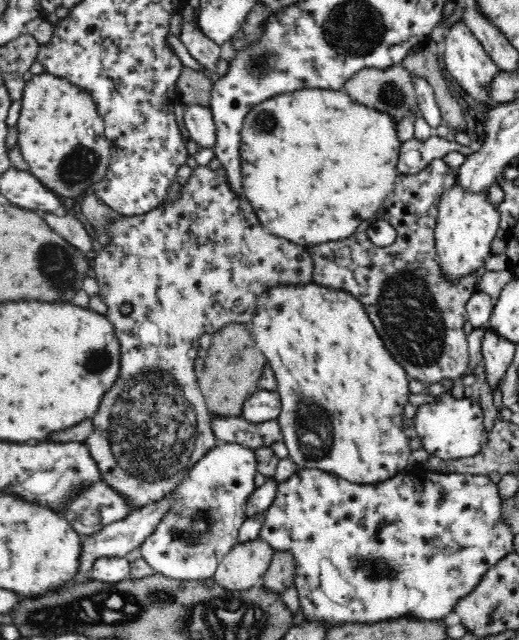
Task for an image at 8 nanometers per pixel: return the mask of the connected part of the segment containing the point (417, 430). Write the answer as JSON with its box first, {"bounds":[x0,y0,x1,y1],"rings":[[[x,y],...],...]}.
{"bounds":[410,390,488,459],"rings":[[[451,390],[435,396],[434,401],[424,403],[416,408],[413,417],[414,429],[410,436],[418,437],[423,448],[429,456],[449,459],[473,456],[481,450],[487,442],[488,432],[483,427],[484,412],[479,403],[479,398],[469,392],[461,399],[455,398]]]}

